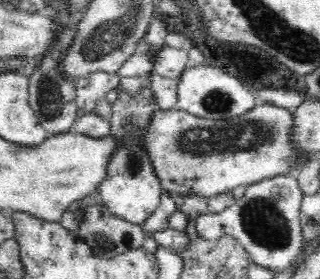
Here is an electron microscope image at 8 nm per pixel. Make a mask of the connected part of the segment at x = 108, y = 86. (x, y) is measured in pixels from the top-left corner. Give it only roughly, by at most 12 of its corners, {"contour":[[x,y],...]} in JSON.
{"contour":[[116,73],[76,80],[77,105],[90,113],[120,85]]}

